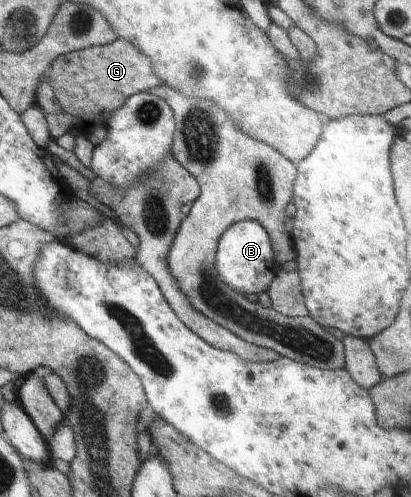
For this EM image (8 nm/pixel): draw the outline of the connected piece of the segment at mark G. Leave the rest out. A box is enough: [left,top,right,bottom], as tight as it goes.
[46,39,163,131]

